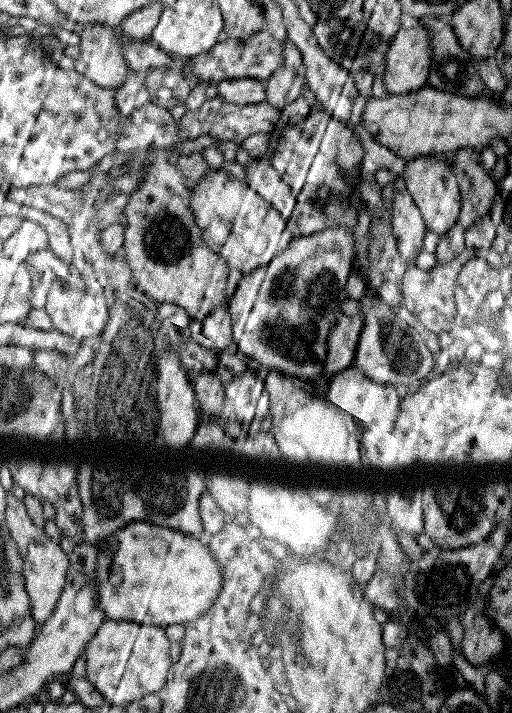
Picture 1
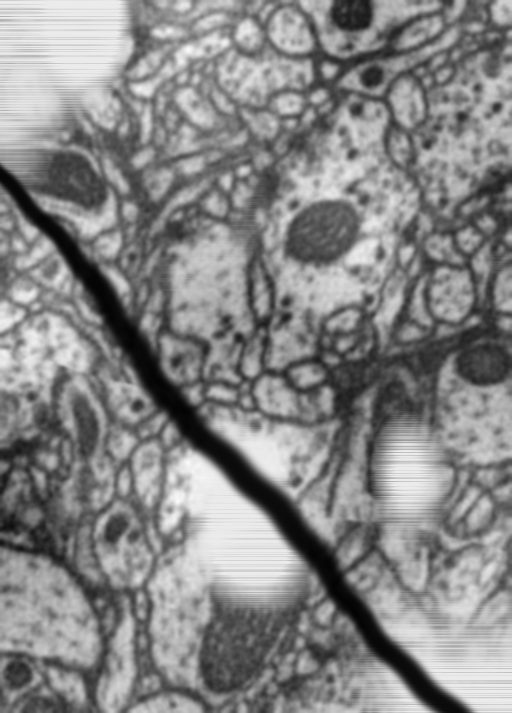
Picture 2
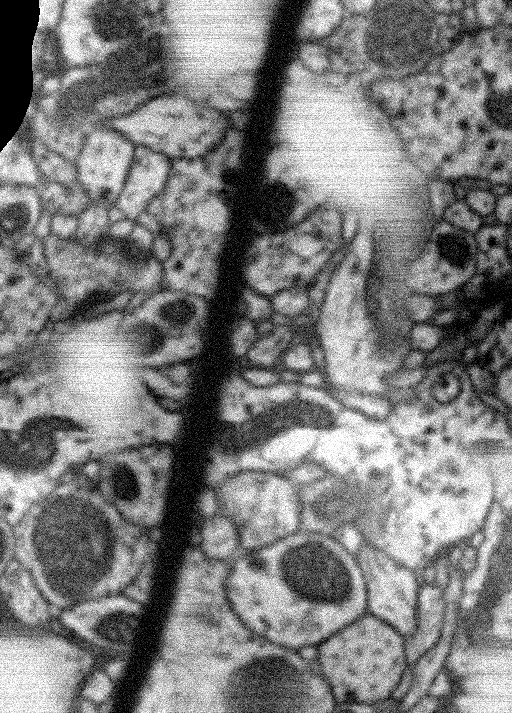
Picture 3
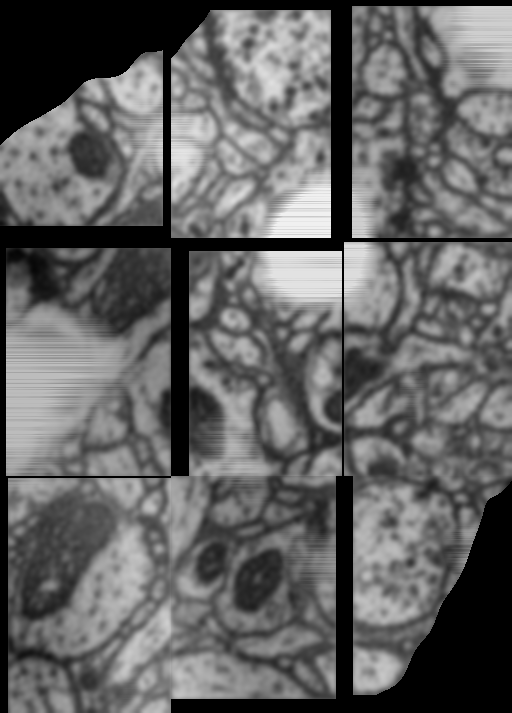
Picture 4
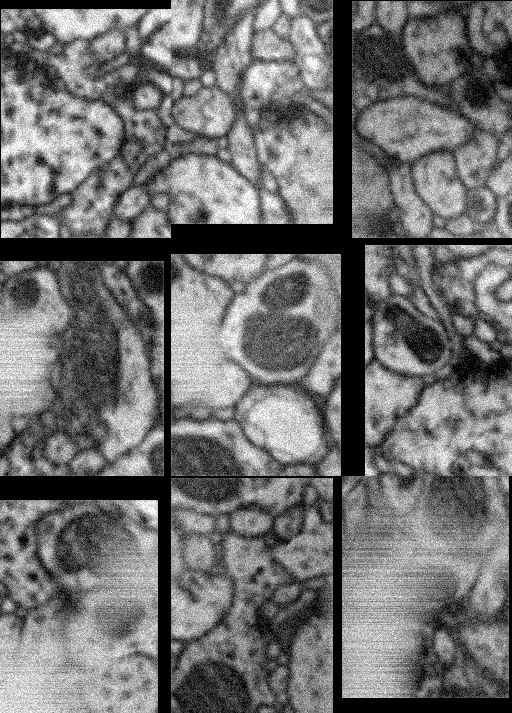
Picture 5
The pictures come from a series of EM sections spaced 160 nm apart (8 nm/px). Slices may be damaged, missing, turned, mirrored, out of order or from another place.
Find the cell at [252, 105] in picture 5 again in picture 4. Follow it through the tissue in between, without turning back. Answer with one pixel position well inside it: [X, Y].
[460, 177]

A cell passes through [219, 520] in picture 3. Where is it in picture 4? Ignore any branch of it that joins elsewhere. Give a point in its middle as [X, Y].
[108, 423]

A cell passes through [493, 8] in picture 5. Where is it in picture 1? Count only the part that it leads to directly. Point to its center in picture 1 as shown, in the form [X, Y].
[477, 24]

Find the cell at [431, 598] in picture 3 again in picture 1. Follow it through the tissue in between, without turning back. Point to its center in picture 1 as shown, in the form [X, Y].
[44, 568]

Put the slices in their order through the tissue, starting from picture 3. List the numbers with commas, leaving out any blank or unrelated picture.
3, 5, 1, 4, 2

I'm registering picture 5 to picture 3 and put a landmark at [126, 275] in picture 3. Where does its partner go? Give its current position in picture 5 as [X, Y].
[435, 284]

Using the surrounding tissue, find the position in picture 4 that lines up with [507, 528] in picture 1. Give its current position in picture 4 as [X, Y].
[259, 647]

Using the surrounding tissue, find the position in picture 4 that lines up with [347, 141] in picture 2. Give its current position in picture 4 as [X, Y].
[379, 148]

